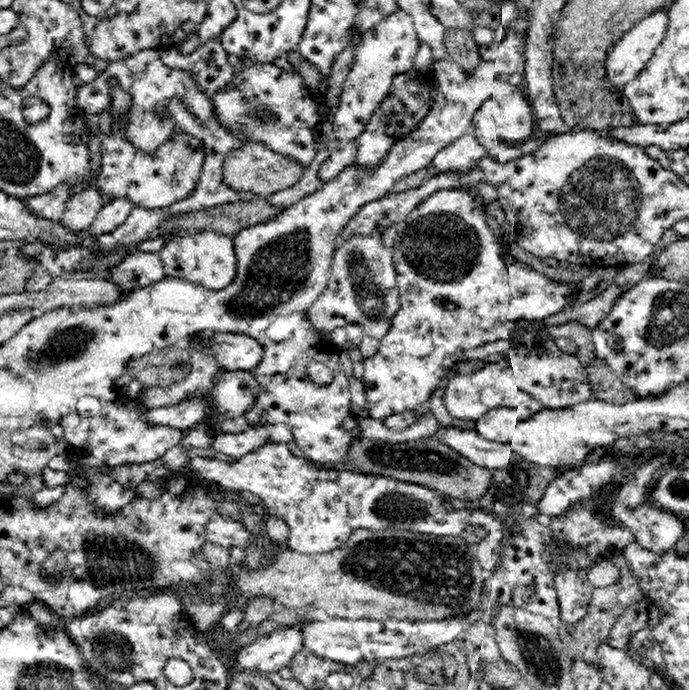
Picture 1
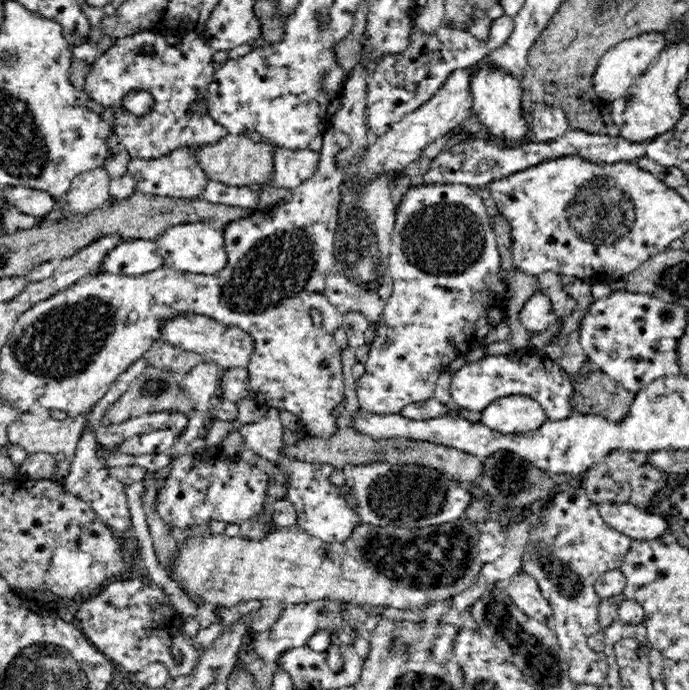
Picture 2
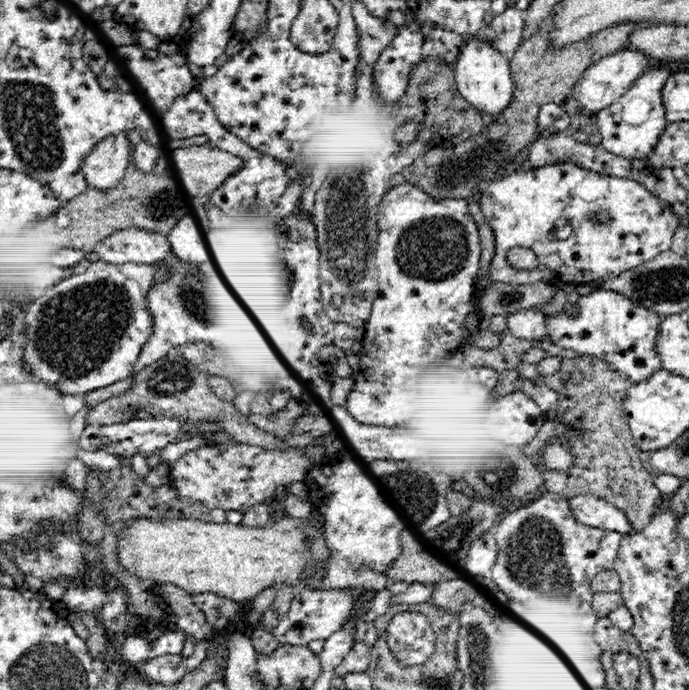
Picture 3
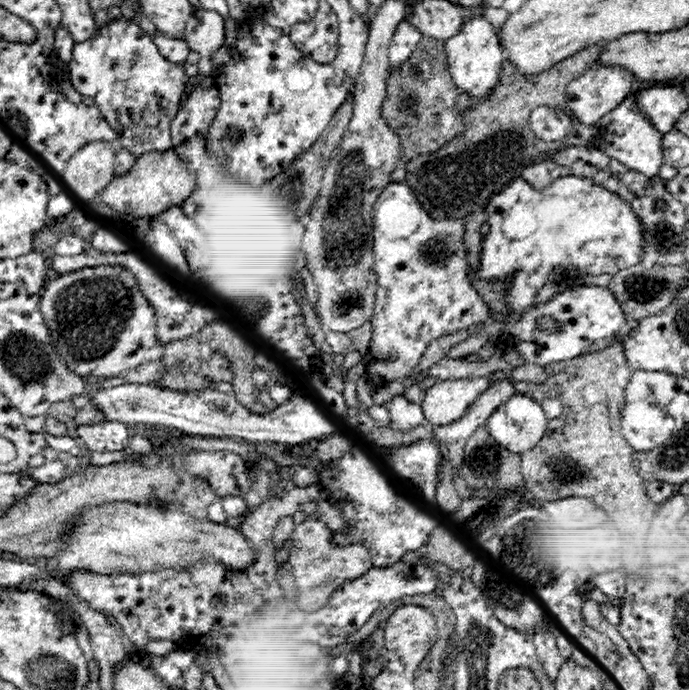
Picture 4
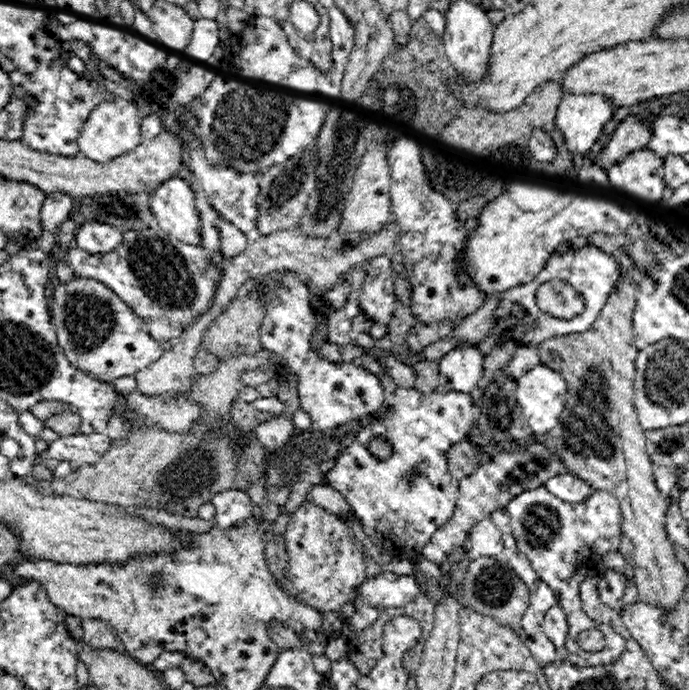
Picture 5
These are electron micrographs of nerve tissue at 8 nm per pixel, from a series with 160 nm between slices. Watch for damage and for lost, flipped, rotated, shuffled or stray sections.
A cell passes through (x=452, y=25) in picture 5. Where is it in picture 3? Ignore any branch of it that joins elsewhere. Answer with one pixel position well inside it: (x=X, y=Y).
(x=483, y=75)

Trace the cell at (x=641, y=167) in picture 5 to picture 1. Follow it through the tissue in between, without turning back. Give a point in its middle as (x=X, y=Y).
(x=673, y=84)

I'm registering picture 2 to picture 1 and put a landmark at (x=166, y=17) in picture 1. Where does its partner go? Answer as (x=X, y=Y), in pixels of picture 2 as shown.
(x=166, y=7)

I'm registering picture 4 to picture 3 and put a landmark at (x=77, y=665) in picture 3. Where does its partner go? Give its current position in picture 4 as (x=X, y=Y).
(x=79, y=662)

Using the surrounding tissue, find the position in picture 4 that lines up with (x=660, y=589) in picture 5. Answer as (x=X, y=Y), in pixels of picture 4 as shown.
(x=653, y=599)

